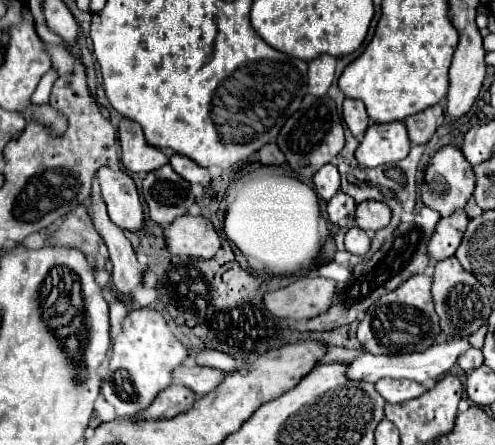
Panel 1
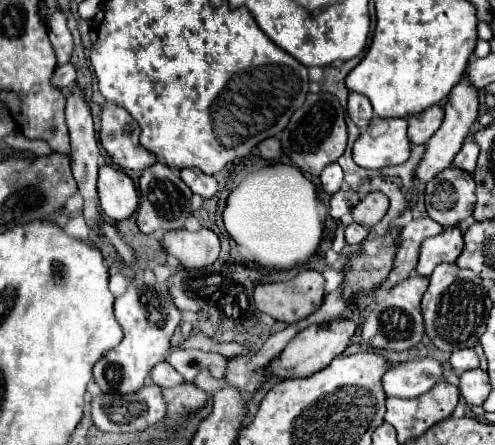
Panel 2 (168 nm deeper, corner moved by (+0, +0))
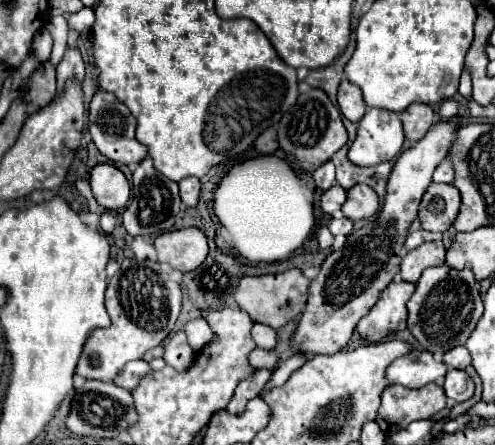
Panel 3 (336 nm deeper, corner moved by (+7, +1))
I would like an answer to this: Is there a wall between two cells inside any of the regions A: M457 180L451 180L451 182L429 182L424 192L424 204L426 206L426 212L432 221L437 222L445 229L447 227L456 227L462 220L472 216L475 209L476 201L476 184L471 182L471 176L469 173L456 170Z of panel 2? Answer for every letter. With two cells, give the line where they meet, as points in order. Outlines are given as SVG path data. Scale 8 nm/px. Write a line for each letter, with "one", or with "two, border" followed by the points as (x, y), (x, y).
A: one

